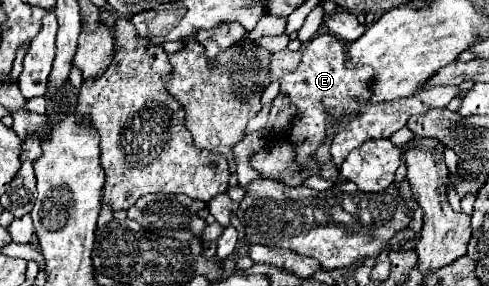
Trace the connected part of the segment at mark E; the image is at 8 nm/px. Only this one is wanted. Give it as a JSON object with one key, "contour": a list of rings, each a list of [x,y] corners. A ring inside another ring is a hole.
{"contour":[[[314,35],[310,43],[302,49],[302,61],[296,71],[280,77],[280,93],[284,93],[296,105],[296,117],[290,127],[282,133],[268,135],[268,141],[262,151],[250,157],[250,167],[262,173],[264,179],[274,179],[286,187],[300,187],[312,175],[320,173],[316,163],[316,151],[326,141],[326,127],[334,125],[334,137],[330,141],[330,159],[336,167],[342,165],[346,155],[362,145],[368,139],[390,139],[390,135],[402,129],[412,115],[426,113],[430,109],[440,109],[450,103],[452,97],[460,95],[458,87],[430,87],[422,89],[416,97],[402,101],[370,101],[370,85],[374,81],[374,69],[368,65],[356,65],[354,69],[346,67],[348,45],[334,35]],[[334,115],[334,121],[330,121]],[[282,137],[290,145],[282,145]]]}

